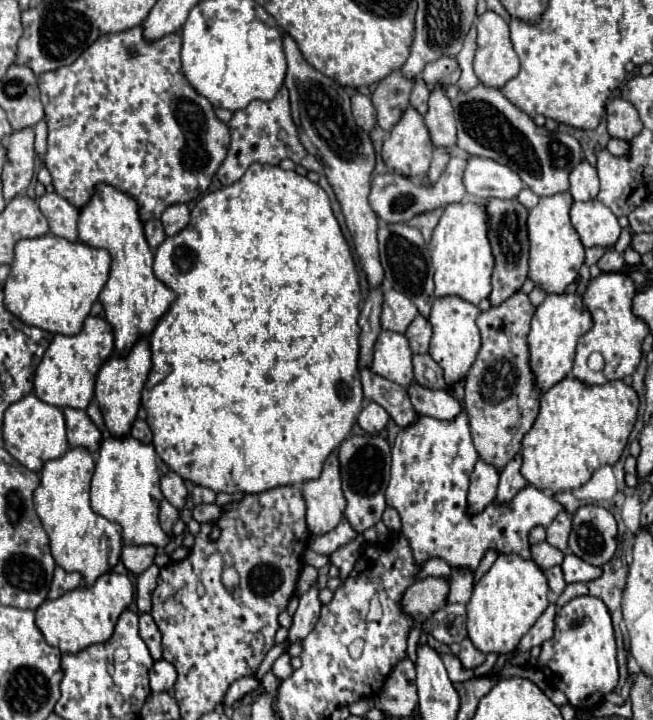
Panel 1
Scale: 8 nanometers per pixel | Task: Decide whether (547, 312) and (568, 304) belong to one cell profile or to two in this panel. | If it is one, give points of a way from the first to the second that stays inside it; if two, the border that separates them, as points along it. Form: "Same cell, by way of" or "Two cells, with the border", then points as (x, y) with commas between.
Same cell, by way of (547, 311)

